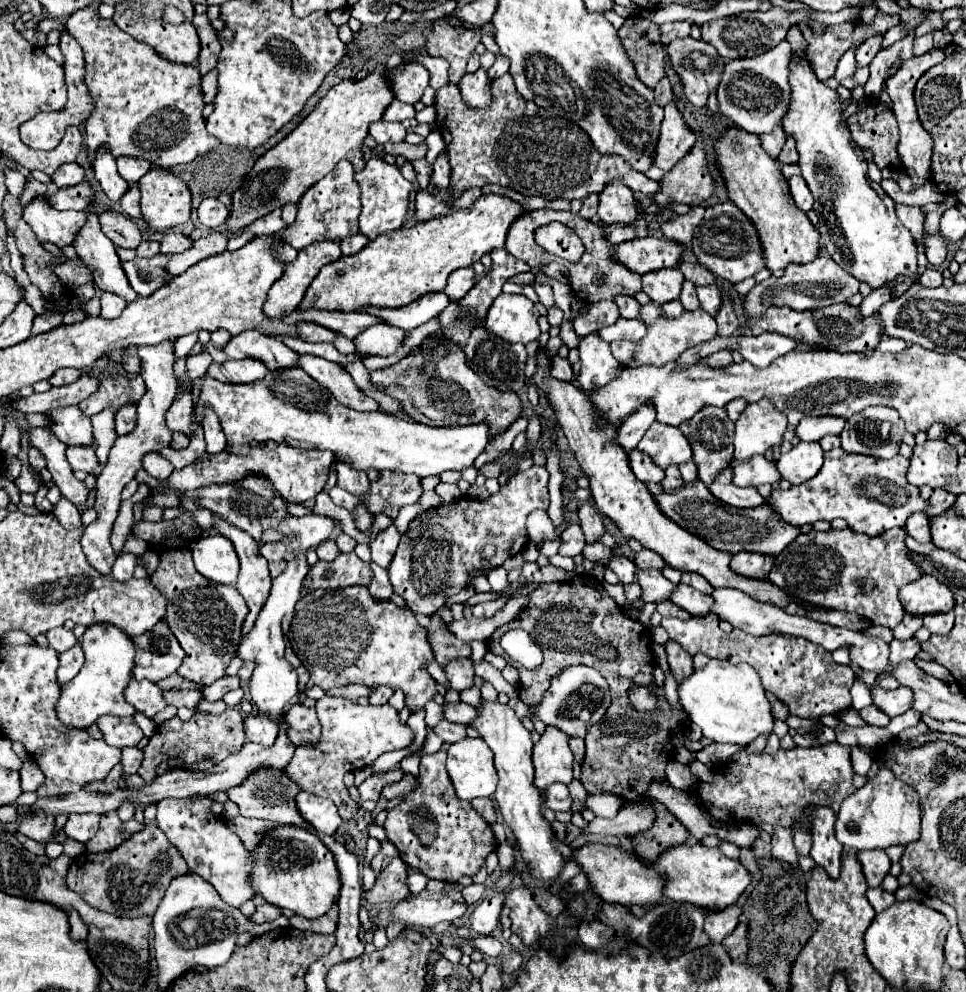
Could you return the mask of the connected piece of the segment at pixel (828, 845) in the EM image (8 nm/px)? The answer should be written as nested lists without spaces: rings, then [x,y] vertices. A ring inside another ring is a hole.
[[[814,806],[812,814],[812,850],[810,856],[818,866],[822,866],[830,878],[838,878],[840,874],[840,858],[844,846],[836,840],[834,834],[836,814],[826,806]]]

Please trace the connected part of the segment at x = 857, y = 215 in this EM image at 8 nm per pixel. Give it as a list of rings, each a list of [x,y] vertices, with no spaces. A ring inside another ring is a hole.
[[[802,58],[800,62],[792,60],[790,86],[792,86],[792,96],[790,96],[792,104],[782,124],[784,124],[784,132],[796,140],[796,148],[800,154],[798,164],[802,168],[802,176],[816,200],[814,210],[820,218],[818,232],[822,236],[822,244],[830,252],[832,260],[836,260],[836,264],[840,264],[846,272],[856,276],[860,282],[868,282],[872,288],[880,288],[888,282],[894,282],[896,276],[904,276],[904,284],[894,288],[894,298],[904,294],[918,274],[916,242],[910,230],[896,216],[894,200],[882,188],[874,190],[872,180],[868,178],[868,164],[862,156],[862,150],[850,140],[850,132],[840,128],[842,114],[840,114],[840,98],[836,90],[830,90],[816,78],[806,58]]]

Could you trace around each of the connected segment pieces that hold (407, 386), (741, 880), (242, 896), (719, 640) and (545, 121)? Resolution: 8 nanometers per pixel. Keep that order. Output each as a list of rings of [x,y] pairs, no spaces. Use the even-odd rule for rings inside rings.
[[[442,336],[442,340],[448,344],[448,350],[450,350],[446,358],[438,358],[432,350],[420,350],[420,352],[404,356],[404,360],[400,360],[394,366],[370,372],[372,382],[380,390],[386,390],[390,396],[394,396],[402,404],[404,412],[408,412],[408,416],[412,416],[420,424],[478,424],[478,422],[488,422],[490,440],[494,436],[506,432],[508,426],[518,418],[518,414],[522,414],[522,402],[520,402],[518,394],[516,392],[500,392],[500,390],[494,390],[490,386],[484,386],[480,376],[468,366],[462,348],[458,348],[456,344],[446,340],[446,336]]]
[[[698,842],[666,850],[660,858],[654,860],[654,866],[668,878],[668,886],[664,888],[666,898],[690,902],[706,910],[724,910],[736,904],[736,900],[752,882],[752,874],[738,860],[730,860],[722,856],[718,848],[706,848]]]
[[[194,794],[192,798],[168,798],[158,804],[158,828],[168,834],[168,840],[178,846],[190,872],[210,882],[224,902],[238,908],[246,900],[256,898],[252,890],[252,868],[254,852],[244,846],[236,832],[228,828],[224,818],[212,812],[212,798],[206,794]]]
[[[698,616],[688,622],[682,622],[678,618],[664,618],[662,628],[666,628],[670,640],[678,642],[690,656],[702,652],[708,658],[748,662],[760,674],[766,692],[772,692],[778,700],[782,700],[794,716],[818,718],[824,714],[840,714],[840,710],[846,710],[850,706],[850,688],[854,684],[852,668],[836,664],[830,652],[804,638],[796,638],[790,634],[752,636],[736,628],[732,634],[722,634],[718,622],[710,622],[708,618]]]
[[[510,74],[492,82],[492,94],[492,106],[474,110],[462,102],[460,90],[454,84],[446,84],[436,92],[436,126],[444,136],[452,168],[450,186],[438,188],[444,196],[460,198],[468,188],[500,184],[524,196],[576,200],[600,192],[614,178],[620,178],[634,192],[654,194],[660,190],[660,182],[632,170],[622,158],[596,154],[588,134],[574,122],[538,108],[532,100],[524,100]]]

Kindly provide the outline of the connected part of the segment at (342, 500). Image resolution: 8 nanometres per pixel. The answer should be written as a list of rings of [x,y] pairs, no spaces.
[[[334,486],[334,488],[330,490],[330,498],[332,498],[332,502],[334,502],[334,504],[344,506],[344,508],[348,508],[348,510],[352,510],[352,508],[356,506],[356,502],[360,502],[360,498],[352,496],[350,492],[346,492],[346,490],[338,488],[338,486]]]

